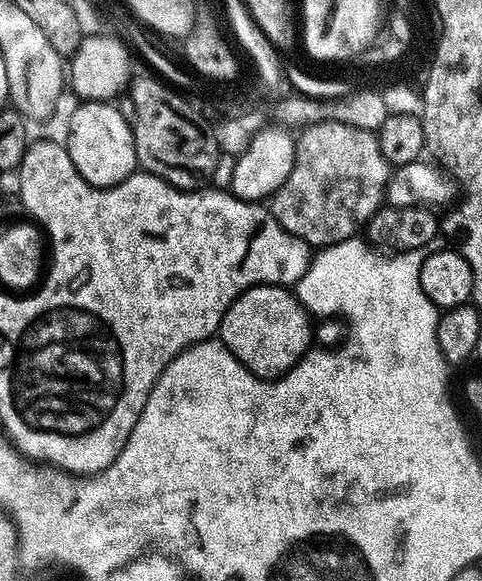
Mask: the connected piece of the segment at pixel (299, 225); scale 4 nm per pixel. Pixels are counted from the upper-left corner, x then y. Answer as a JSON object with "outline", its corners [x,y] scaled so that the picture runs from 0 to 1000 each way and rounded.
{"outline":[[[672,210],[631,219],[614,232],[616,260],[604,303],[571,329],[562,343],[562,367],[595,399],[629,413],[645,427],[693,423],[734,408],[741,396],[763,384],[768,372],[795,353],[799,318],[807,315],[811,287],[782,246],[780,229],[753,220],[728,220],[724,213]]]}

